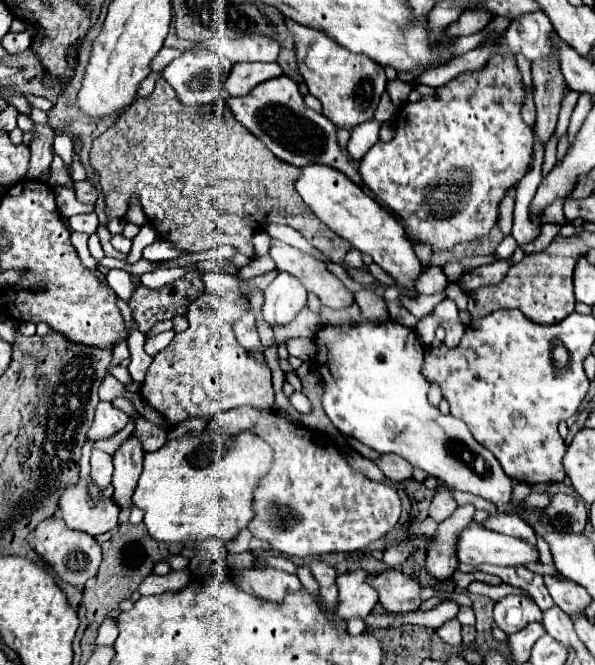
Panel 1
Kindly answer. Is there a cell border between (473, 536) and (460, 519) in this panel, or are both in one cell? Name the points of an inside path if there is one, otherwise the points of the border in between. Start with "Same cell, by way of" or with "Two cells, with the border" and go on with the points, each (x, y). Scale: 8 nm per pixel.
Two cells, with the border (459, 562), (457, 556), (457, 544), (460, 538), (460, 533), (463, 533), (464, 529), (468, 529), (468, 527), (472, 525), (474, 521)

